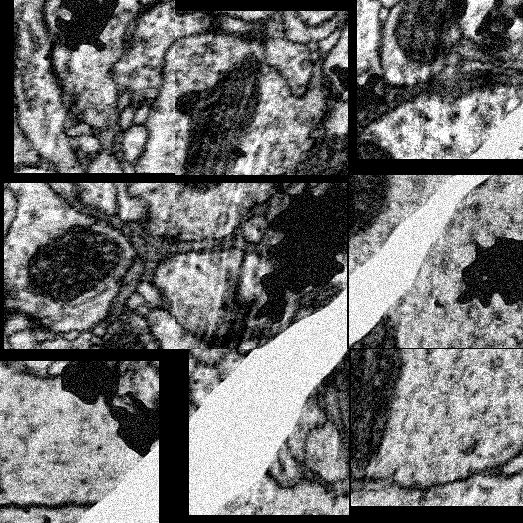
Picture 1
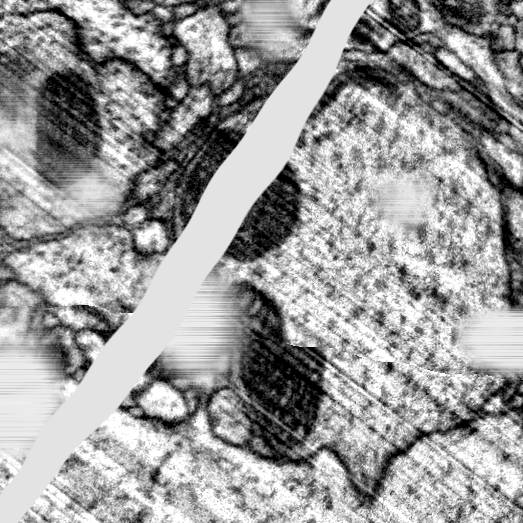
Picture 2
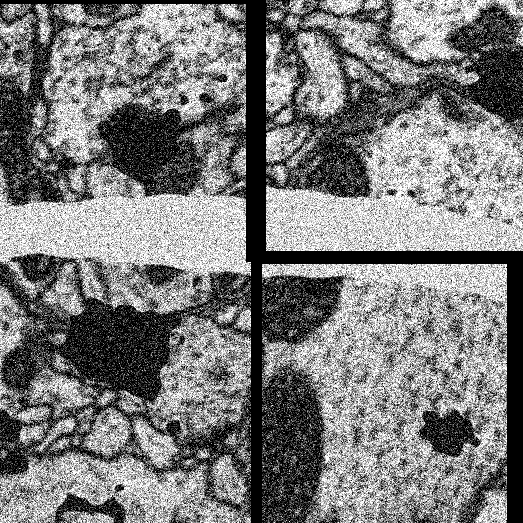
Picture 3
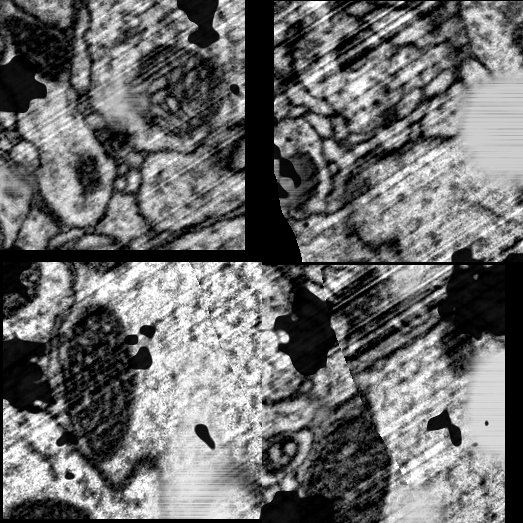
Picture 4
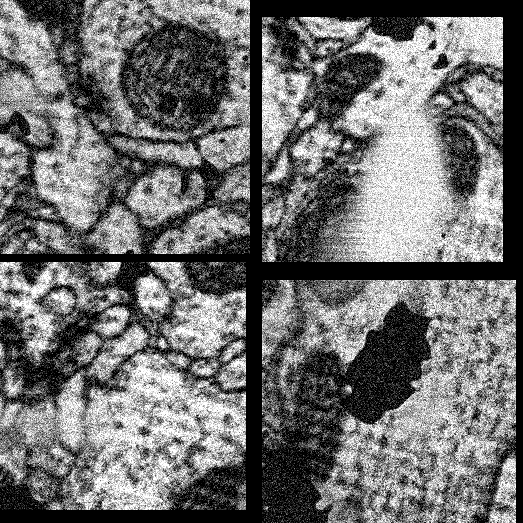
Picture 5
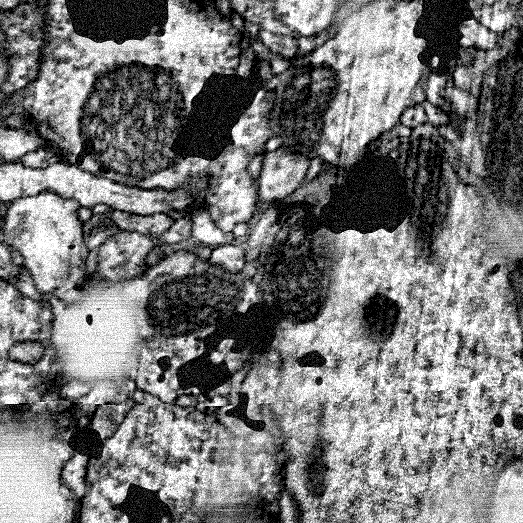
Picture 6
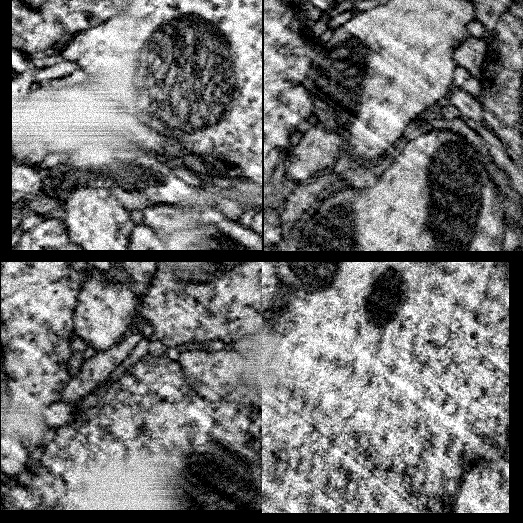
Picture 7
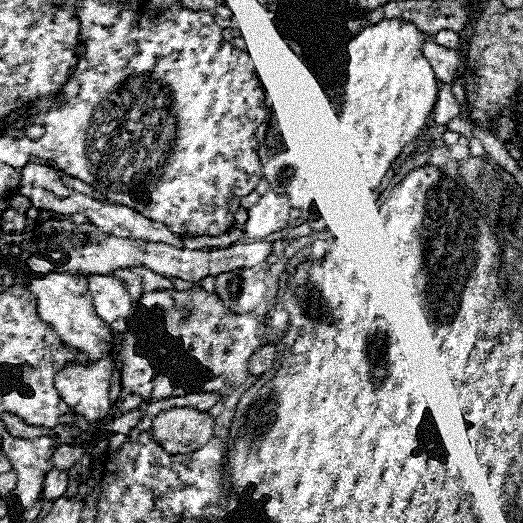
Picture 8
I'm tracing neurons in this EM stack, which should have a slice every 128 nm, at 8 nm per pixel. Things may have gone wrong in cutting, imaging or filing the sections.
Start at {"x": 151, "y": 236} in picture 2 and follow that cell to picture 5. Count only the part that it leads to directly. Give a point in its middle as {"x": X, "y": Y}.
{"x": 270, "y": 218}

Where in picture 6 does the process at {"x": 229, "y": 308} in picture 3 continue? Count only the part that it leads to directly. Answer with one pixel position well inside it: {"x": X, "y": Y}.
{"x": 231, "y": 258}

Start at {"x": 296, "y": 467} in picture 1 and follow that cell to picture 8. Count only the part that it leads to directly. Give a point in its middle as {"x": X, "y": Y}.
{"x": 111, "y": 303}

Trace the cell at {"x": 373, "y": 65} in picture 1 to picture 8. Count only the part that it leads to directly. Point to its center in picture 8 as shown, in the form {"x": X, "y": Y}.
{"x": 267, "y": 217}

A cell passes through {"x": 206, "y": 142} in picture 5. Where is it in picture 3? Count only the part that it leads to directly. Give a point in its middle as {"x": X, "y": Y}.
{"x": 272, "y": 147}

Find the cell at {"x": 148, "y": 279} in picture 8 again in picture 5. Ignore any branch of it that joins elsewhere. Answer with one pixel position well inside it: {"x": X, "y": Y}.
{"x": 165, "y": 193}

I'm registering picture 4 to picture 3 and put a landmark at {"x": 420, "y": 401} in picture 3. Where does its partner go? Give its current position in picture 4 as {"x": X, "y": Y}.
{"x": 217, "y": 283}

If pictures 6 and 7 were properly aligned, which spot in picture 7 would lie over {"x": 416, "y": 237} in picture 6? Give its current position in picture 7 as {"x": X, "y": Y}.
{"x": 448, "y": 210}

